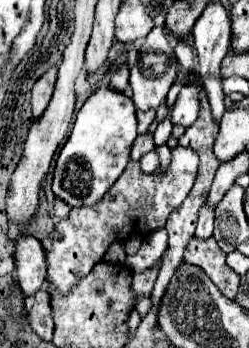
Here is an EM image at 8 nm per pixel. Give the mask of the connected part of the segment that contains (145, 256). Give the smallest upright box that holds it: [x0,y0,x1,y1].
[125,228,167,273]

